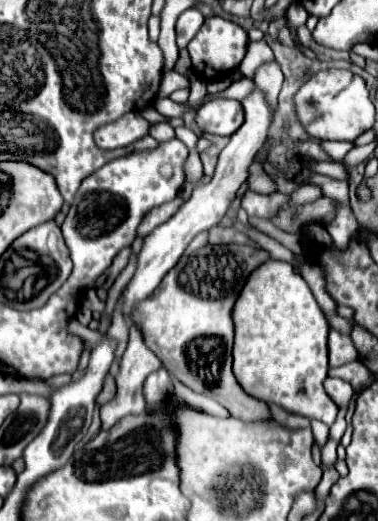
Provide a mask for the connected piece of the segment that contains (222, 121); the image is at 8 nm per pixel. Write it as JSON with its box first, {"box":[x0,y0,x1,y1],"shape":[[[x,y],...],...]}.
{"box":[195,98,243,136],"shape":[[[215,98],[197,110],[195,124],[201,132],[231,136],[243,124],[243,106],[237,100]]]}

